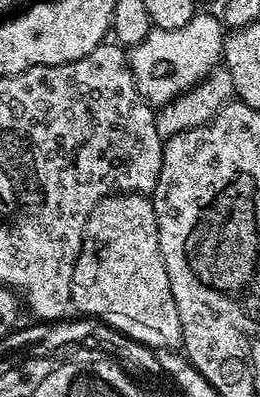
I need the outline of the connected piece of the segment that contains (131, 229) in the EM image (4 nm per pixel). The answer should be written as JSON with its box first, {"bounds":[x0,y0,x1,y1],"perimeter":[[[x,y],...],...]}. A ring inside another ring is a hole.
{"bounds":[71,192,183,350],"perimeter":[[[123,192],[120,194],[110,194],[104,196],[95,206],[95,210],[91,210],[91,214],[87,218],[87,226],[85,227],[85,237],[81,243],[79,250],[79,258],[75,262],[75,274],[71,282],[71,301],[72,307],[77,308],[78,313],[84,314],[86,317],[100,321],[103,324],[108,324],[110,327],[121,332],[131,339],[137,340],[141,344],[154,350],[161,348],[173,348],[169,350],[177,350],[182,347],[183,341],[181,338],[181,323],[179,322],[179,310],[175,306],[175,294],[171,294],[171,282],[167,278],[167,266],[163,262],[163,254],[159,246],[159,230],[157,229],[157,219],[155,218],[155,210],[153,209],[153,201],[148,195],[140,192]]]}

